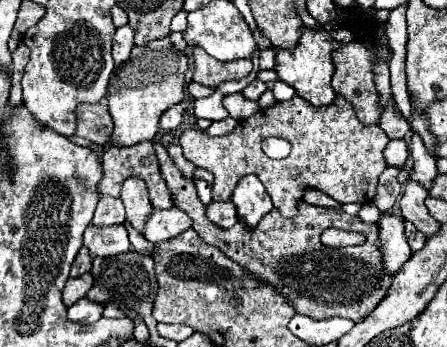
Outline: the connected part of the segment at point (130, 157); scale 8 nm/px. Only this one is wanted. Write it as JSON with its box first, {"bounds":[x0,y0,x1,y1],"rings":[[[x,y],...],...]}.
{"bounds":[100,141,174,209],"rings":[[[144,141],[144,143],[136,143],[132,147],[108,147],[104,157],[102,157],[102,167],[104,167],[104,179],[100,181],[100,193],[102,195],[112,195],[112,197],[120,197],[120,187],[122,187],[122,181],[126,177],[142,177],[148,185],[148,193],[150,193],[150,201],[152,201],[152,207],[156,209],[170,209],[174,203],[172,203],[172,197],[170,197],[170,191],[162,179],[162,173],[160,173],[160,165],[158,165],[158,159],[156,159],[156,153],[154,153],[154,147],[150,141]]]}

